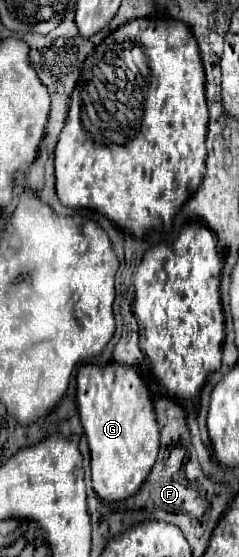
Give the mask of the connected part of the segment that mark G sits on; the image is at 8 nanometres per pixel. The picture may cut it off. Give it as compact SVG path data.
M128 364L80 368L76 376L76 404L90 446L94 492L104 502L130 498L150 474L160 448L160 428L146 382Z

